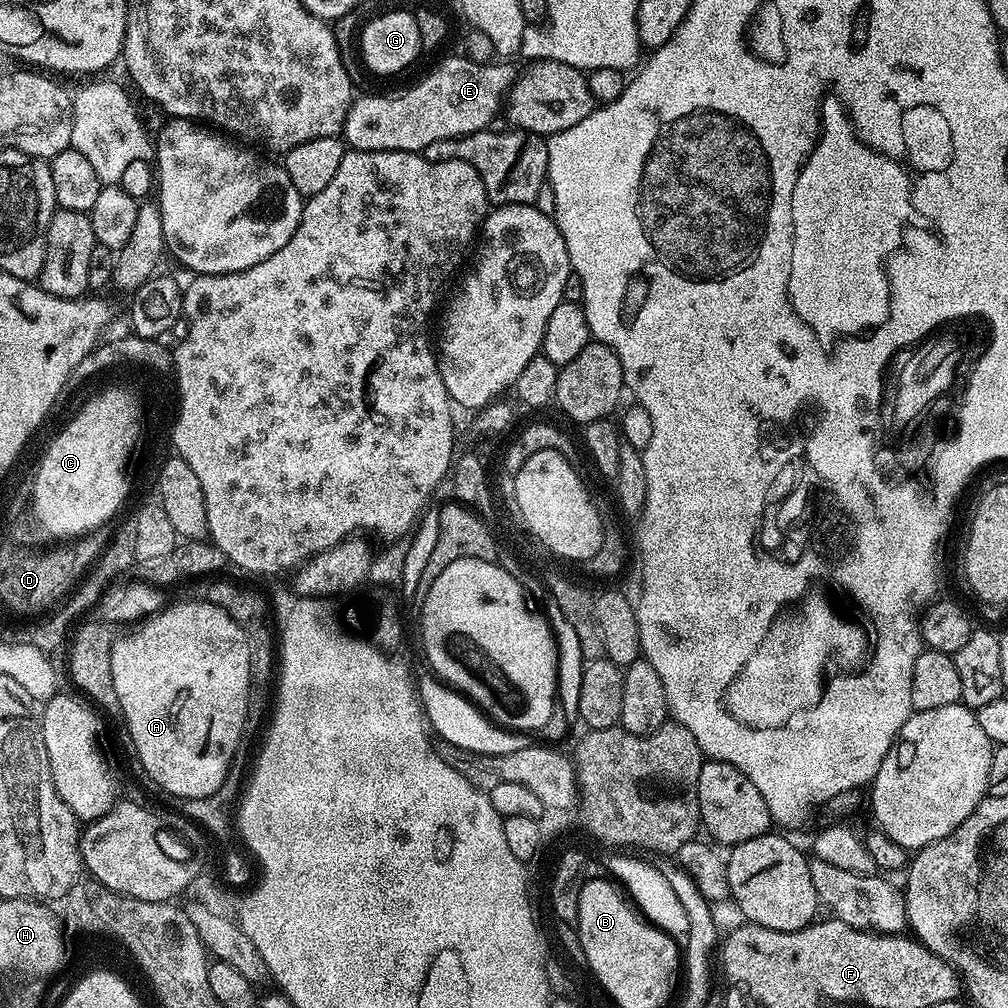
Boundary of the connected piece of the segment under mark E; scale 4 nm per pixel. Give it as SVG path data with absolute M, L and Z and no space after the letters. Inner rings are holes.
M463 54L448 56L425 80L393 96L360 96L353 99L344 119L343 139L352 150L422 150L430 142L442 142L485 131L501 115L506 97L513 90L518 71L512 62L479 64Z

